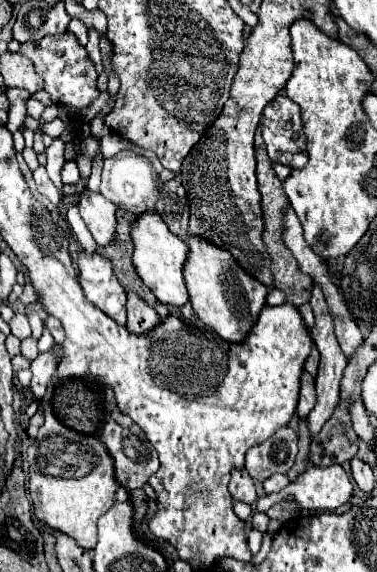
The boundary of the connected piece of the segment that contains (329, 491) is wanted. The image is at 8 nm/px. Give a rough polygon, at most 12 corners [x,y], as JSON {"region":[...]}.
{"region":[[309,466],[283,492],[257,500],[257,511],[295,496],[309,512],[333,512],[353,498],[341,466]]}

